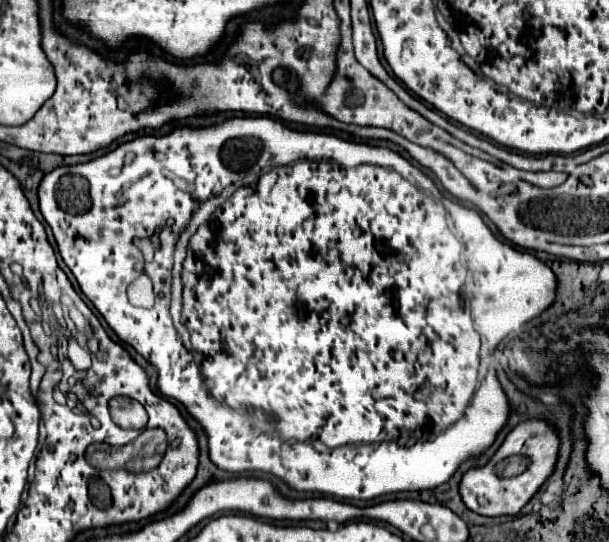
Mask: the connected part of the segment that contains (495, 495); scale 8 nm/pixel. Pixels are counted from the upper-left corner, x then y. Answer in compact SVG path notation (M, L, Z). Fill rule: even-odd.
M530 419L526 423L516 425L506 439L502 441L502 445L498 447L498 451L490 457L490 461L482 467L482 469L468 469L462 479L460 479L460 497L462 503L478 513L478 515L486 515L486 517L500 517L500 515L518 515L520 509L532 499L532 495L540 489L540 485L550 477L550 473L554 471L554 463L558 457L558 437L554 433L552 427L548 427L546 421L540 419ZM510 455L526 455L530 459L526 471L522 475L510 477L510 479L498 479L494 473L494 467L500 459L510 457Z

